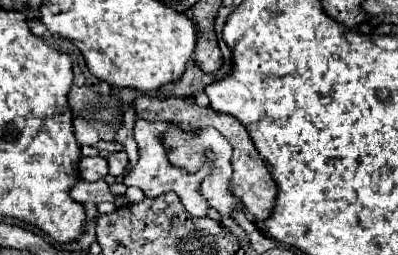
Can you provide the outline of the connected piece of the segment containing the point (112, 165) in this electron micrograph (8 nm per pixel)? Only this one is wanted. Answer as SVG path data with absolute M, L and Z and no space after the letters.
M124 150L122 152L112 152L108 156L108 172L112 176L120 176L120 174L124 174L124 170L126 170L126 152Z

